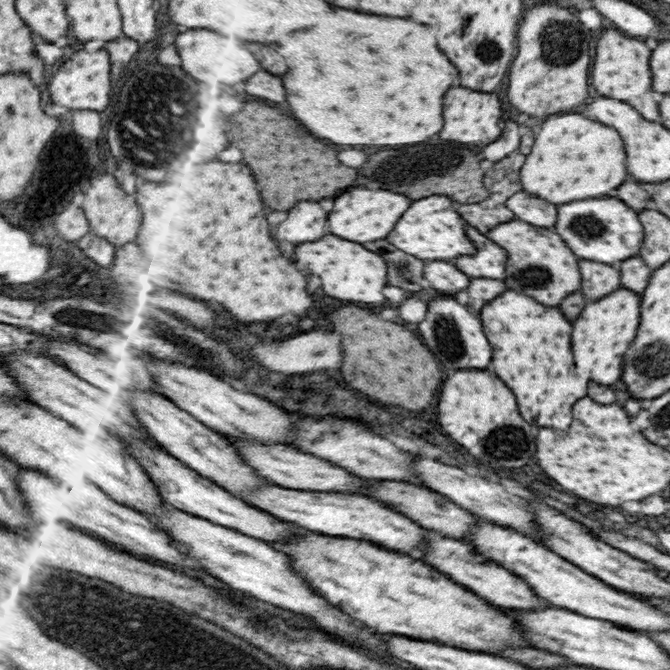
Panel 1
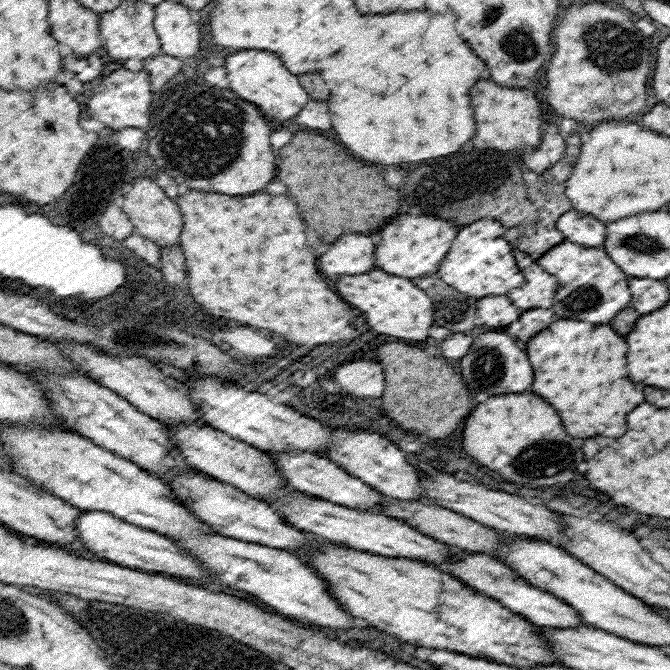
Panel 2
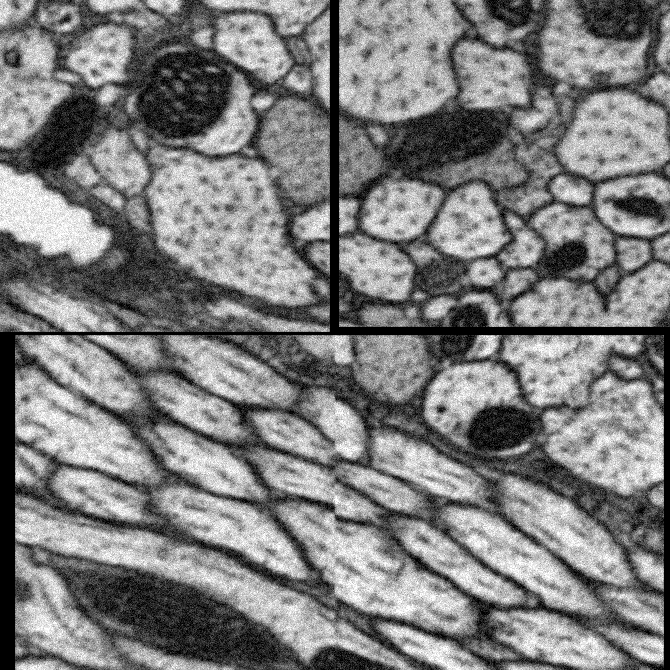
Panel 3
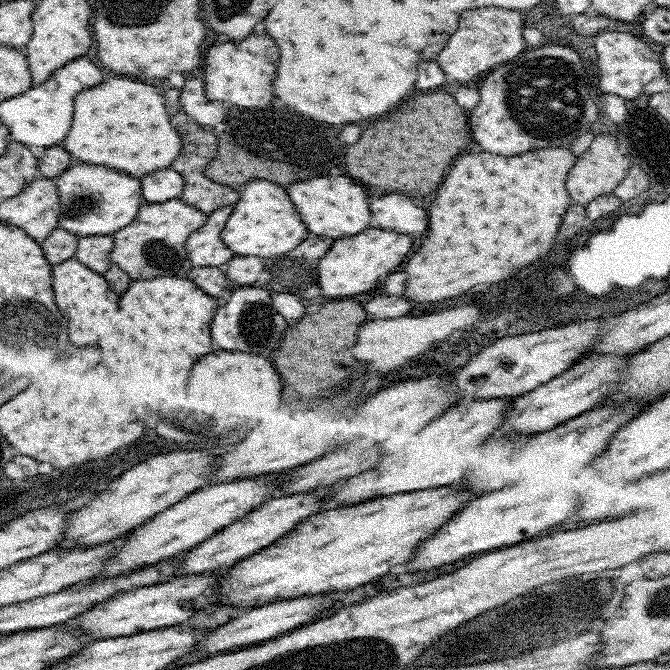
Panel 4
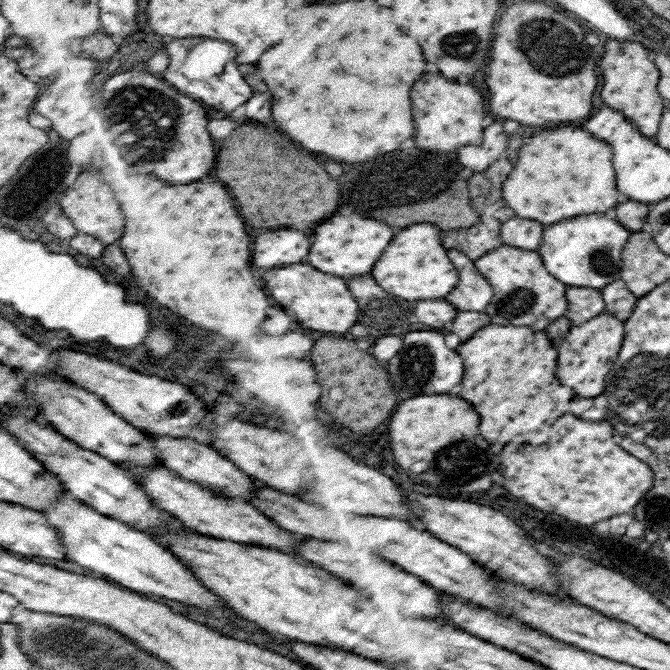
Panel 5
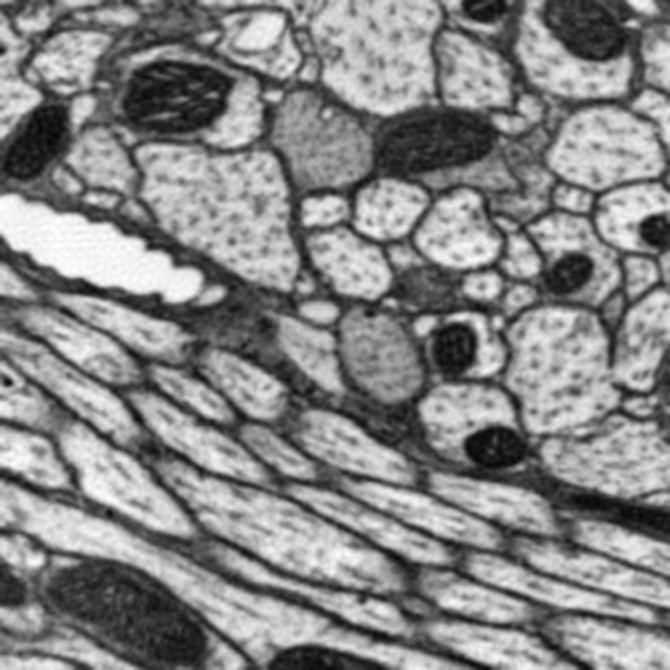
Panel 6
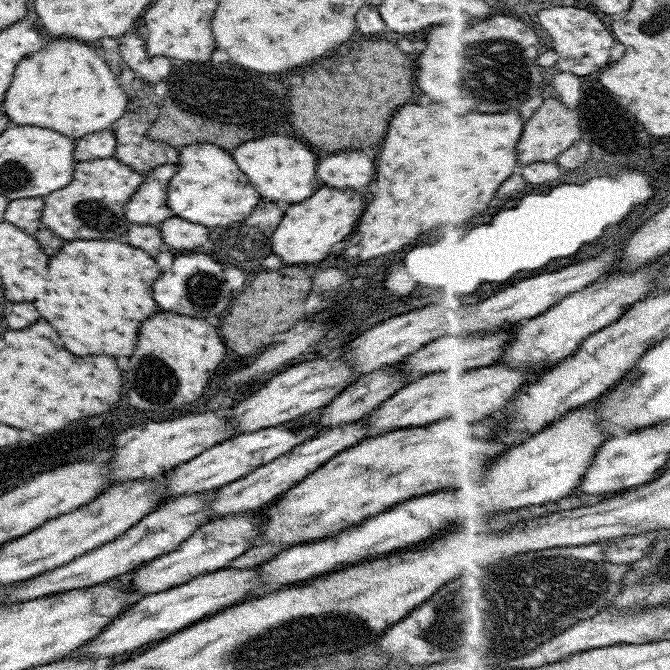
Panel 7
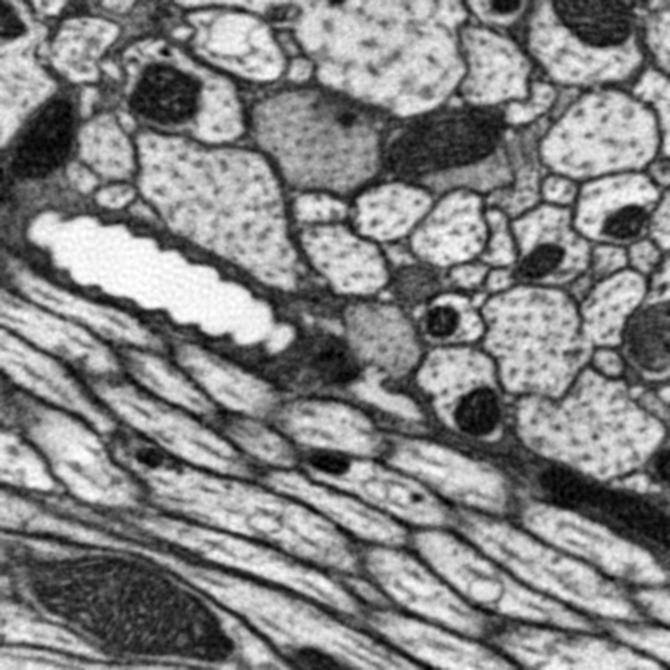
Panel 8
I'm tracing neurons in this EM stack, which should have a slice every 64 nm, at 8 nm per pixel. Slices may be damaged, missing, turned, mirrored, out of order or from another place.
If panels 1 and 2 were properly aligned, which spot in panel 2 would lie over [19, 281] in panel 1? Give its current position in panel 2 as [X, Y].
[72, 290]

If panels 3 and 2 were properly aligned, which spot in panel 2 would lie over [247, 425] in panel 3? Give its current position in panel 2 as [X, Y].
[253, 462]

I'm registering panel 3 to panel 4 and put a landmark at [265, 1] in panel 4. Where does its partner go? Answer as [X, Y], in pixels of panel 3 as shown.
[465, 1]

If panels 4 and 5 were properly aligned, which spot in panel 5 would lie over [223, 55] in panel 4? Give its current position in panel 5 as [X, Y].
[468, 101]

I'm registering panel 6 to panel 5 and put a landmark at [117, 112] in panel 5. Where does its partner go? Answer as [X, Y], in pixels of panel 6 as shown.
[150, 86]

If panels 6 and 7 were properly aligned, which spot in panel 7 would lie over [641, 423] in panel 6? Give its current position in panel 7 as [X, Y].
[17, 334]

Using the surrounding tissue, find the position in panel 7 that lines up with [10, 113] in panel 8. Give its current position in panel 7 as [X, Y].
[650, 102]

